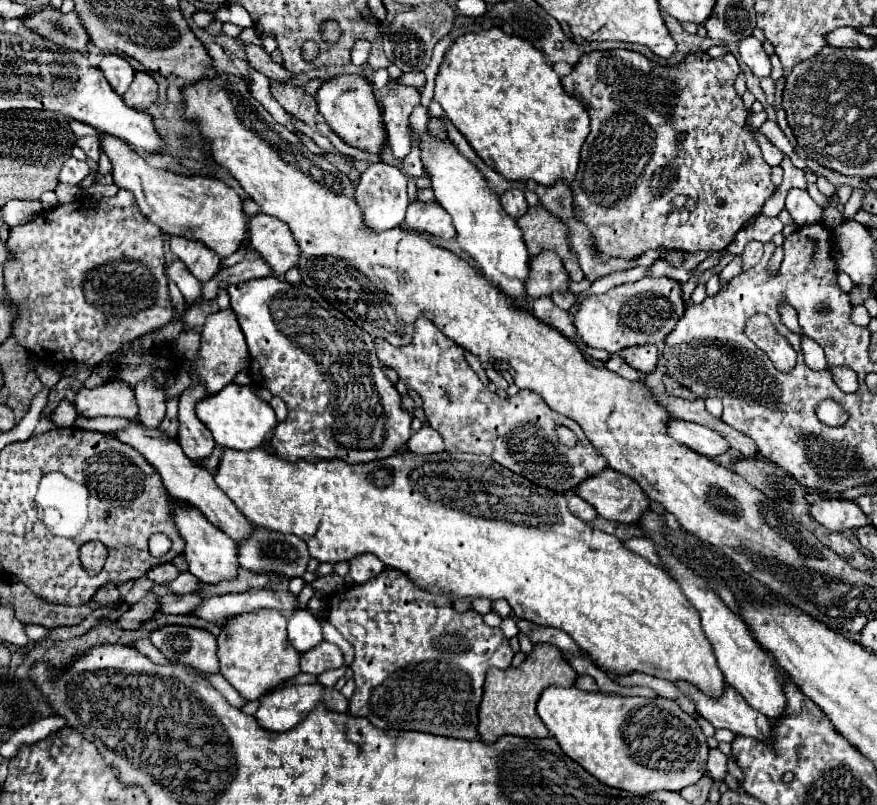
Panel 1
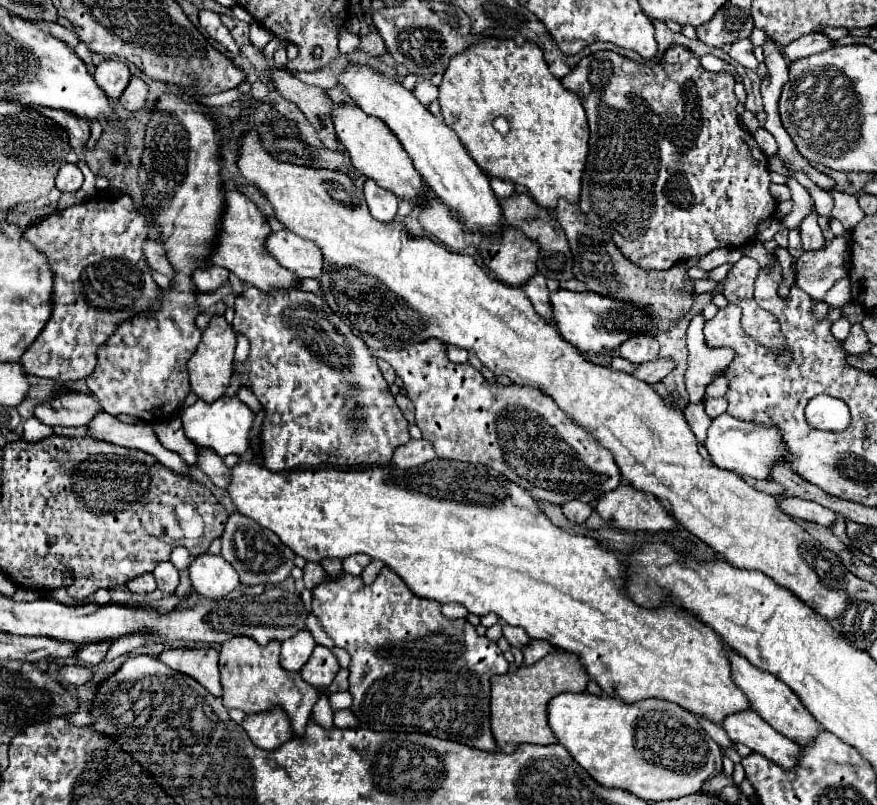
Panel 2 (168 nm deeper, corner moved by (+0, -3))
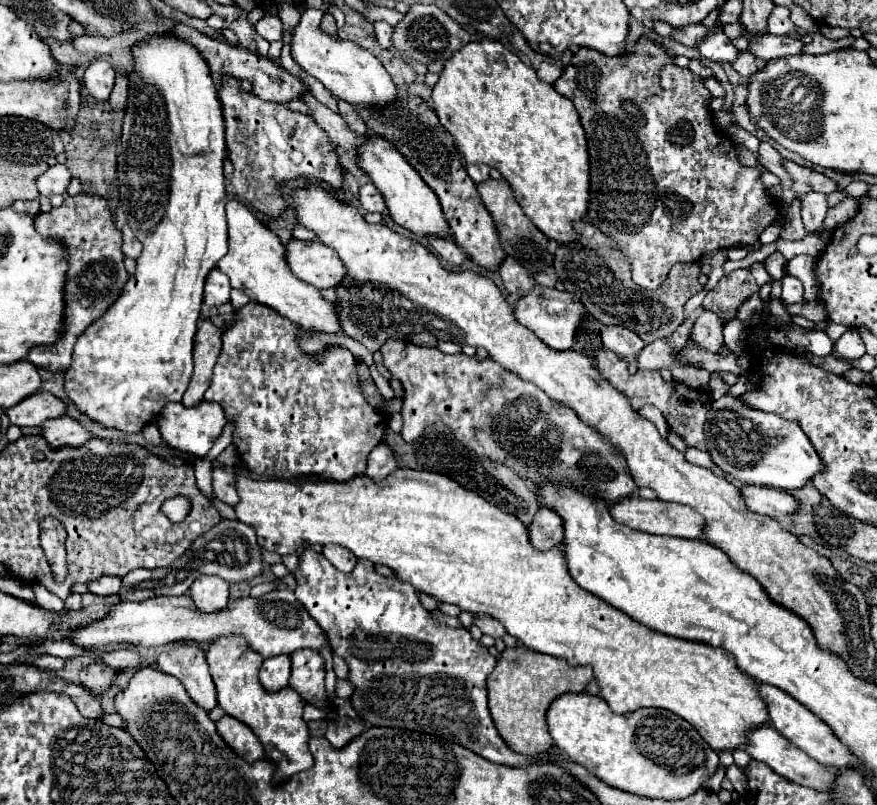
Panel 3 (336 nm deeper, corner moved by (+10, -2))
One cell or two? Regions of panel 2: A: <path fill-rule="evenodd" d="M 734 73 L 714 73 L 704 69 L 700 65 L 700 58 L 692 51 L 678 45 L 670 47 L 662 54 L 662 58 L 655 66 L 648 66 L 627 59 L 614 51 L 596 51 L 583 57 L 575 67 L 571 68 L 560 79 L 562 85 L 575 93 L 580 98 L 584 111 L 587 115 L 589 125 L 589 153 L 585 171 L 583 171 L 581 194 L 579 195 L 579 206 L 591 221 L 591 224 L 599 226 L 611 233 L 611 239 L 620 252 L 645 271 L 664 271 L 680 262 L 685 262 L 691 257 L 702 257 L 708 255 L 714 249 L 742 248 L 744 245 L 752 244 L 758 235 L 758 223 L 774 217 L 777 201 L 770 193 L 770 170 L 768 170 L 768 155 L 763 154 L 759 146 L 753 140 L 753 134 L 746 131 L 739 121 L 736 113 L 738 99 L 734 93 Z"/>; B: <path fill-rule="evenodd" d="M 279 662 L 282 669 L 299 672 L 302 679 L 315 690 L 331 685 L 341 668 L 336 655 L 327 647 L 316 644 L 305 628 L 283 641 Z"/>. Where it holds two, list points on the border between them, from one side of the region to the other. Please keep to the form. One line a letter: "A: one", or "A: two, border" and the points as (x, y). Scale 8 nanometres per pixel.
A: one
B: two, border (316, 644), (307, 658), (298, 671)

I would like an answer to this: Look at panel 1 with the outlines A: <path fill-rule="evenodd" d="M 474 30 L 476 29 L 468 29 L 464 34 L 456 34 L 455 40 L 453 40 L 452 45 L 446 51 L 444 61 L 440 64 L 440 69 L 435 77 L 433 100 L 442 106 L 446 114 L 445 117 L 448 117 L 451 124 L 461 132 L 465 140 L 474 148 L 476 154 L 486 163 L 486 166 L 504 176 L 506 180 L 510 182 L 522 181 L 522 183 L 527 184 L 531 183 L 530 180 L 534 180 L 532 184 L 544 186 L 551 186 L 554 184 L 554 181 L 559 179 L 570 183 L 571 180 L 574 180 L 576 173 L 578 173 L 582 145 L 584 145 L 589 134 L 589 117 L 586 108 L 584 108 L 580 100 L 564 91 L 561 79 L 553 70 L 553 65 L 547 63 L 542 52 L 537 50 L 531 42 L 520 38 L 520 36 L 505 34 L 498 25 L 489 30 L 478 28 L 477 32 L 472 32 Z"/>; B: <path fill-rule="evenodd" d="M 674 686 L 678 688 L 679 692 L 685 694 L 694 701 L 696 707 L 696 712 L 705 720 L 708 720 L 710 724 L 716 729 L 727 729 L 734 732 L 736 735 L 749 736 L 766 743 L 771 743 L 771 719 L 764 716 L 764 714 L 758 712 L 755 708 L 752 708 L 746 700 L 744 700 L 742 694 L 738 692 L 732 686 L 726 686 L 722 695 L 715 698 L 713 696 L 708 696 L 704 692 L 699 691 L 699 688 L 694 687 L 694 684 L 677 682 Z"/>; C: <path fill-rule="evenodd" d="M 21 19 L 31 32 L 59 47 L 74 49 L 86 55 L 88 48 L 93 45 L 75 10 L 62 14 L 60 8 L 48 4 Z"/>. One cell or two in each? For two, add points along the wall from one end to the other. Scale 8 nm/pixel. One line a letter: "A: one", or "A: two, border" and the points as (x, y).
A: one
B: one
C: one

